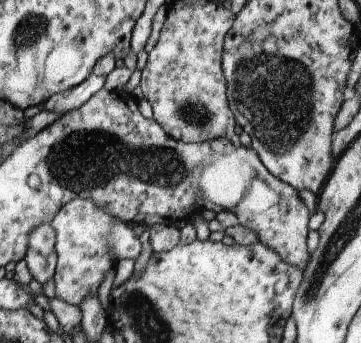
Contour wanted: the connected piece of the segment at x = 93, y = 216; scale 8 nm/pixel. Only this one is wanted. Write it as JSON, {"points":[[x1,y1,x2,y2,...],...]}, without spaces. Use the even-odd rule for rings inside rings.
{"points":[[89,198,72,199,59,210,59,213,50,223,56,235,54,248,58,257,53,279,54,297,72,305,81,305,86,297,98,295,99,287,107,272,114,269,118,261,117,256,111,253,108,248,108,235,119,222,121,221,111,216,105,207]]}

